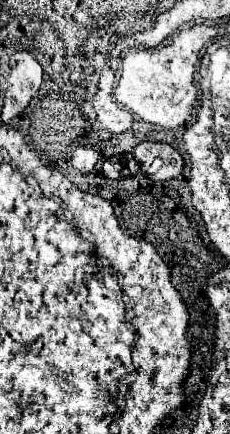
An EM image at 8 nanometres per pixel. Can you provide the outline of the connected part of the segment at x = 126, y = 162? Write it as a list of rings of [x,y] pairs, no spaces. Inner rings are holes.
[[[132,153],[110,157],[102,163],[102,175],[108,179],[124,179],[134,175],[140,169],[138,161],[132,157]]]

